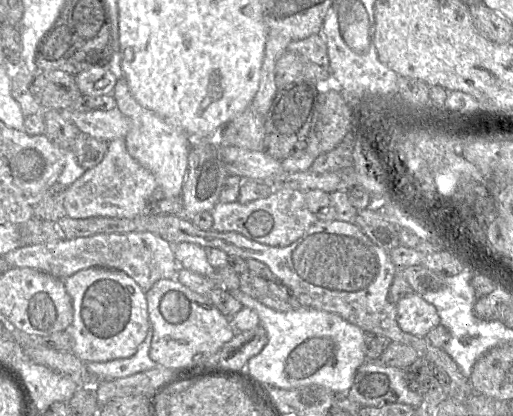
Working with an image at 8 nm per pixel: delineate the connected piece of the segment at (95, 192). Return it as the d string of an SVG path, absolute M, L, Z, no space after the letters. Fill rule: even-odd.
M123 138L108 143L103 160L88 169L67 187L64 198L66 216L72 219L90 217L134 218L148 212L148 203L158 188L152 173L139 164L127 151Z

